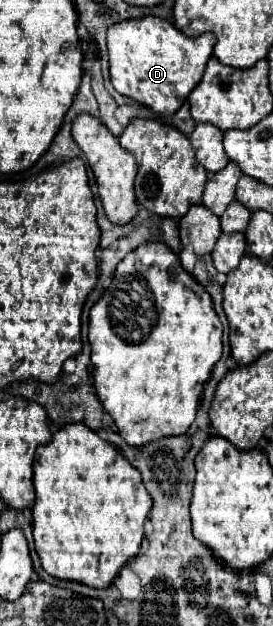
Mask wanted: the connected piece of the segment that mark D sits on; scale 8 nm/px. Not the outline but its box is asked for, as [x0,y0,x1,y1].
[107,16,215,118]

